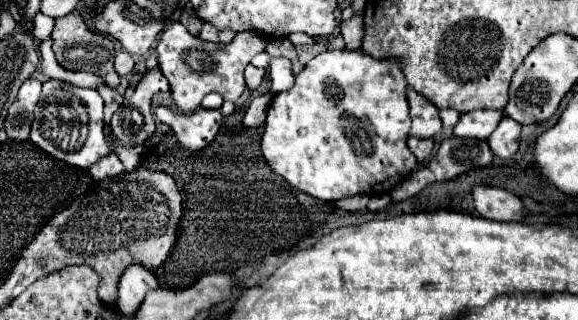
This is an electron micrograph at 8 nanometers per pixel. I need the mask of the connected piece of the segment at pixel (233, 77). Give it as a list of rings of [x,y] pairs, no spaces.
[[[173,22],[163,30],[161,40],[155,48],[159,68],[171,84],[173,104],[177,112],[183,114],[197,110],[201,106],[203,96],[207,96],[209,92],[221,94],[223,100],[237,102],[245,86],[243,70],[251,62],[251,58],[261,50],[265,50],[265,42],[251,32],[239,32],[229,44],[213,44],[191,36],[189,30],[179,22]]]

